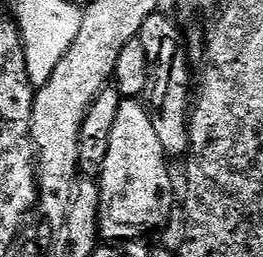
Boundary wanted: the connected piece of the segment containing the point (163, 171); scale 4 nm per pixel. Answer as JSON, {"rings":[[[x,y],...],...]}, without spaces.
{"rings":[[[124,99],[113,121],[113,133],[109,137],[109,153],[97,177],[99,185],[99,233],[107,239],[139,239],[146,231],[155,231],[167,223],[171,210],[176,210],[175,187],[171,184],[171,171],[167,168],[169,156],[161,149],[161,141],[153,129],[151,115],[139,99]]]}

